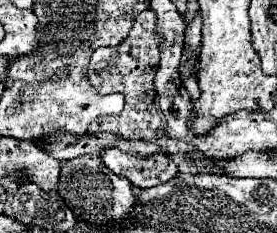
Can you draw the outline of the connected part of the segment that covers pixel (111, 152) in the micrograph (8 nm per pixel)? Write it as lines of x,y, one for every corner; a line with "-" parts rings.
103,149
101,159
113,173
127,177
141,189
167,183
177,175
177,165
169,153
155,153
155,157
147,159
133,153
123,153
121,149

